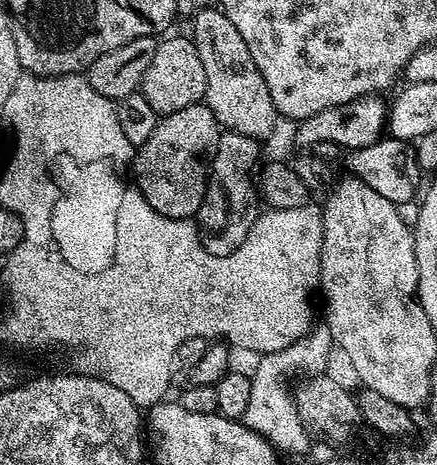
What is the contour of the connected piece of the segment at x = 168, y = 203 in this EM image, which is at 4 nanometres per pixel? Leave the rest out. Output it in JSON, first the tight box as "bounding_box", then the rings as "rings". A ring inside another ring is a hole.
{"bounding_box":[131,102,222,220],"rings":[[[204,102],[183,106],[183,110],[175,110],[170,116],[161,116],[155,130],[151,130],[151,138],[147,138],[147,142],[139,145],[131,161],[131,172],[133,168],[133,176],[137,179],[136,191],[141,199],[148,202],[155,210],[159,210],[159,214],[172,220],[188,220],[196,217],[205,197],[211,165],[215,160],[222,131],[215,114],[211,114],[211,110]]]}

